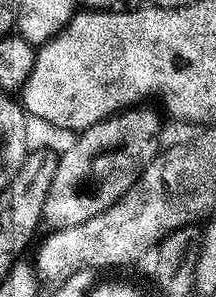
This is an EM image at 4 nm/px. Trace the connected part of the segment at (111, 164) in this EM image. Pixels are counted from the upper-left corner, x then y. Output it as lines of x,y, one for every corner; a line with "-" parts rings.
135,106
77,133
74,145
59,155
52,186
44,198
42,224
50,230
80,226
112,206
158,157
158,118
148,106

